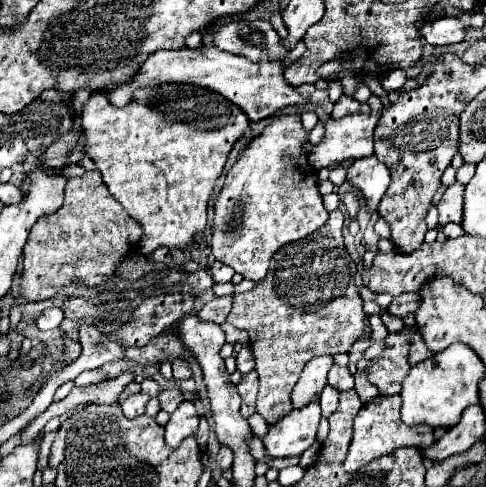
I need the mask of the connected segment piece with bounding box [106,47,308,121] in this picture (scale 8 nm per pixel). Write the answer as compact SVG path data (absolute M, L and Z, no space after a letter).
M200 47L200 49L180 49L180 51L156 51L148 57L148 61L138 71L136 79L114 89L106 89L108 99L114 105L126 105L132 99L134 89L138 87L154 87L160 83L192 83L200 87L208 87L216 93L222 93L228 101L238 105L252 121L260 121L286 105L308 103L306 97L296 93L292 85L282 77L282 63L262 59L258 63L246 61L246 57L234 57L232 53L220 51L218 47Z

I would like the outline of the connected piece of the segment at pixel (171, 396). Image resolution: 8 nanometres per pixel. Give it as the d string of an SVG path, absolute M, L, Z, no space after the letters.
M170 389L170 391L162 391L158 395L160 401L160 409L166 413L174 413L174 409L178 407L178 403L182 403L182 391L180 389Z

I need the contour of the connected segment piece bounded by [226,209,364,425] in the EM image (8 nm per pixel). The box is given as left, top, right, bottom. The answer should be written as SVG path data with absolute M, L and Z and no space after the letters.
M332 211L328 223L318 233L314 233L314 237L308 237L306 241L296 241L294 245L286 245L286 249L280 249L274 255L274 261L270 261L268 275L258 281L252 291L234 295L234 303L226 321L238 329L246 329L250 335L250 347L256 359L256 371L260 375L256 411L266 419L268 425L274 425L292 411L290 393L298 381L302 367L312 357L348 353L364 333L362 297L358 295L354 285L356 263L350 259L344 247L342 221L342 211Z

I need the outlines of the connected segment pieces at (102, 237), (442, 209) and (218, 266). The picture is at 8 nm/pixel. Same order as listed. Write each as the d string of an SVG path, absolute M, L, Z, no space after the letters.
M98 171L84 173L82 177L74 177L66 181L64 187L64 203L56 213L42 215L30 231L30 239L24 247L24 269L20 273L18 297L24 301L42 301L56 297L64 285L72 281L84 283L84 287L100 285L114 275L116 265L132 251L136 251L138 237L142 235L142 227L126 213L126 209L110 195Z
M454 183L450 185L442 199L436 203L438 215L440 215L440 225L446 223L462 223L462 207L464 207L464 185Z
M214 261L214 265L212 265L212 277L214 277L216 283L232 281L232 275L234 275L234 271L228 265L224 265L220 261Z

